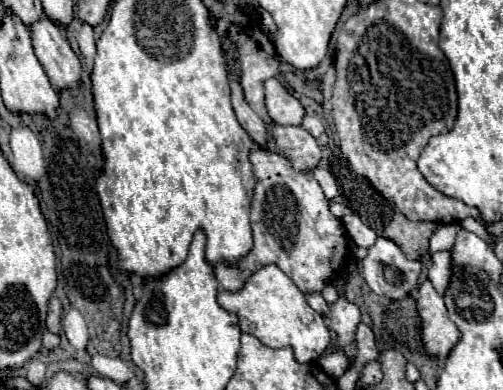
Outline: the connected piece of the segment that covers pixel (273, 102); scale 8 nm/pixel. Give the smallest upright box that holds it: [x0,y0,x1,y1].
[266,78,306,126]

